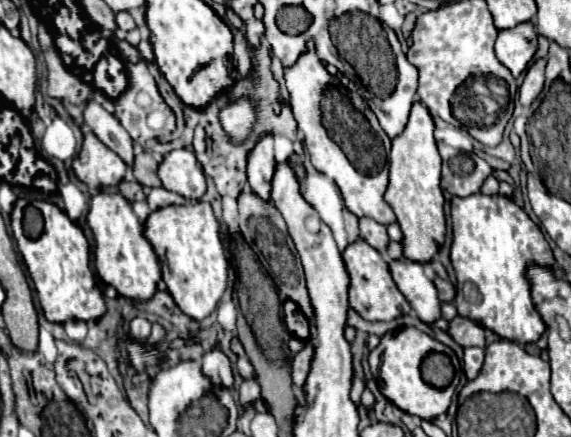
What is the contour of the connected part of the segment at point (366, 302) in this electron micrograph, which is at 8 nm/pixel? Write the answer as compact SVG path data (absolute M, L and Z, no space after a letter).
M358 239L342 251L342 259L344 259L346 271L350 275L350 289L348 289L350 307L360 317L364 317L366 321L392 321L396 317L410 313L410 303L398 291L398 287L390 275L388 263L382 259L382 255L378 251L374 251L374 247L370 247L366 241Z

